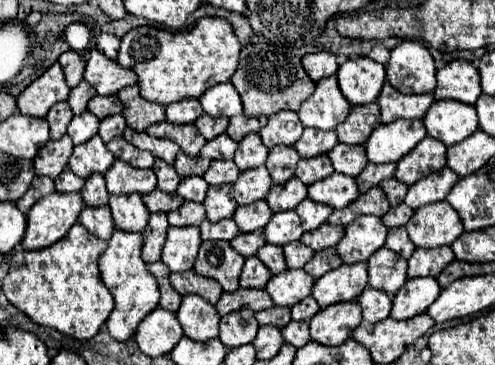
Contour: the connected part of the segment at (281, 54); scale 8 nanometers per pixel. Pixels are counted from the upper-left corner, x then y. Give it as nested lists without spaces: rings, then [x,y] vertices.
[[[254,42],[246,44],[240,52],[240,64],[234,76],[230,78],[234,88],[238,90],[244,114],[246,116],[272,116],[280,110],[298,110],[300,104],[312,96],[314,82],[308,78],[300,64],[300,56],[296,56],[290,48],[278,46],[272,42]]]

